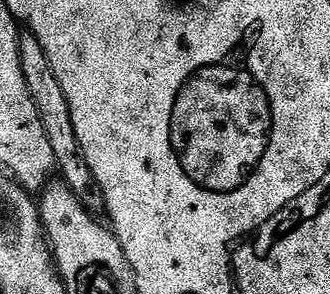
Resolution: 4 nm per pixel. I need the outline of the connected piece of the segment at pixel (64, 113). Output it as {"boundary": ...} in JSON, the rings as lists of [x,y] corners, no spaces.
{"boundary":[[[30,33],[20,34],[21,41],[20,63],[17,66],[18,74],[23,75],[25,85],[29,85],[29,97],[33,97],[33,105],[37,105],[37,113],[41,117],[41,125],[45,125],[45,134],[49,137],[49,146],[53,148],[55,166],[62,182],[85,205],[85,209],[96,217],[102,216],[107,210],[107,202],[97,185],[97,177],[93,177],[93,169],[85,161],[81,153],[81,145],[77,141],[77,129],[73,129],[73,117],[69,113],[69,101],[65,97],[65,89],[61,89],[61,81],[53,73],[49,65],[49,57],[45,57],[45,49],[37,41],[37,37]]]}

